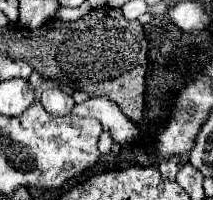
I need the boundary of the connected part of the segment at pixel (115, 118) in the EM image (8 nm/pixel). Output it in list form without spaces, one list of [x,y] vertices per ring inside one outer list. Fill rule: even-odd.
[[[89,98],[87,102],[73,106],[71,114],[97,118],[103,124],[103,130],[111,132],[113,140],[119,144],[133,142],[139,136],[139,130],[135,128],[135,124],[107,98]]]

